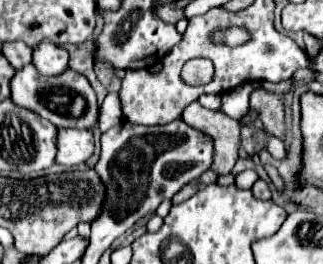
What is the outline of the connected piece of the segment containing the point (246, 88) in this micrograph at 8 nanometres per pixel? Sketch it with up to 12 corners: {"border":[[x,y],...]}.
{"border":[[243,84],[221,98],[221,112],[243,120],[249,94],[259,84]]}

